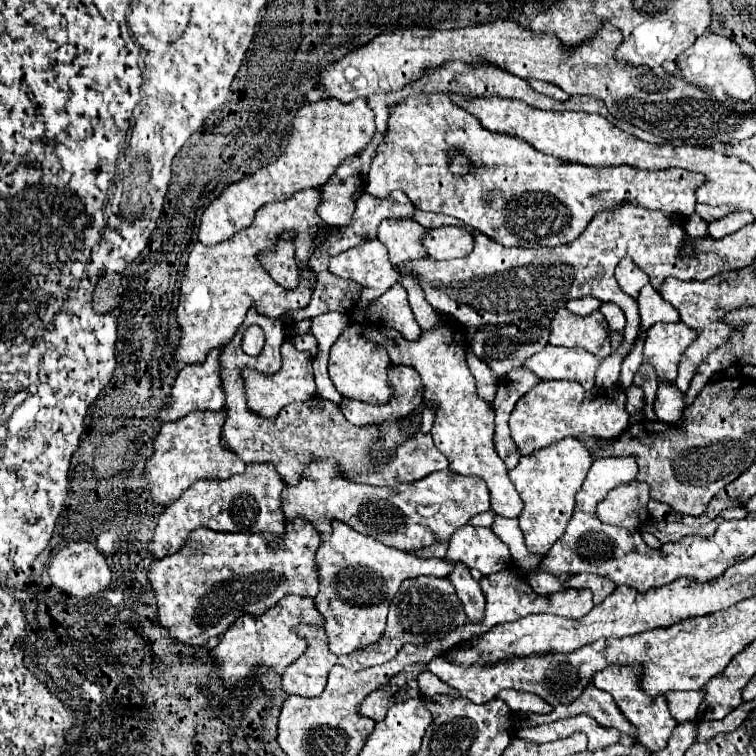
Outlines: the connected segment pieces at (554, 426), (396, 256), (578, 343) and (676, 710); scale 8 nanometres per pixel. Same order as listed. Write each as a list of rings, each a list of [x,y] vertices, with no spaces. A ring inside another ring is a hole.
[[[539,381],[531,393],[527,393],[513,409],[509,427],[511,437],[521,449],[521,455],[549,447],[565,437],[577,437],[579,433],[591,433],[599,439],[611,439],[623,433],[629,425],[629,413],[625,411],[625,391],[607,389],[589,397],[587,391],[575,381]]]
[[[385,219],[379,225],[377,239],[387,247],[389,261],[395,265],[399,261],[415,261],[427,257],[421,243],[423,233],[425,229],[411,219],[407,221]]]
[[[559,307],[551,321],[551,345],[581,347],[599,359],[611,355],[609,329],[603,313],[595,311],[587,317],[579,317]]]
[[[703,691],[687,693],[667,693],[667,707],[677,721],[693,721],[697,717],[697,707],[701,705]]]

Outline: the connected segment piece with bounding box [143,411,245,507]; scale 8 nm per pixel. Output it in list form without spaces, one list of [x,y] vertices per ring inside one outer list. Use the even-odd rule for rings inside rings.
[[[223,411],[219,413],[189,413],[187,417],[163,423],[153,439],[153,455],[147,459],[143,475],[147,479],[145,489],[151,493],[153,503],[167,507],[197,479],[229,479],[235,473],[243,473],[245,465],[237,457],[231,457],[223,445],[219,445],[219,433],[223,427]]]

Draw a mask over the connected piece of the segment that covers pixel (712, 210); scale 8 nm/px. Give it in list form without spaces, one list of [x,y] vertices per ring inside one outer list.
[[[697,205],[697,209],[695,209],[695,213],[697,213],[697,215],[699,215],[703,221],[707,221],[707,223],[717,221],[717,219],[721,219],[721,217],[725,217],[725,215],[733,213],[733,211],[737,211],[737,209],[735,209],[735,207],[731,207],[731,205],[723,205],[723,207]]]

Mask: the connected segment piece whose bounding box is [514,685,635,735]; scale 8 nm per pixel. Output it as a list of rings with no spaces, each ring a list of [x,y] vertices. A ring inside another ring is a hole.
[[[589,685],[583,691],[583,697],[579,697],[579,701],[559,707],[559,709],[553,709],[551,713],[541,715],[541,717],[540,714],[533,712],[518,711],[514,714],[520,717],[521,727],[536,727],[557,721],[557,719],[581,715],[581,713],[593,717],[603,727],[615,727],[625,735],[635,735],[635,727],[623,717],[623,713],[619,713],[615,701],[611,701],[611,695],[599,691],[593,685]]]

